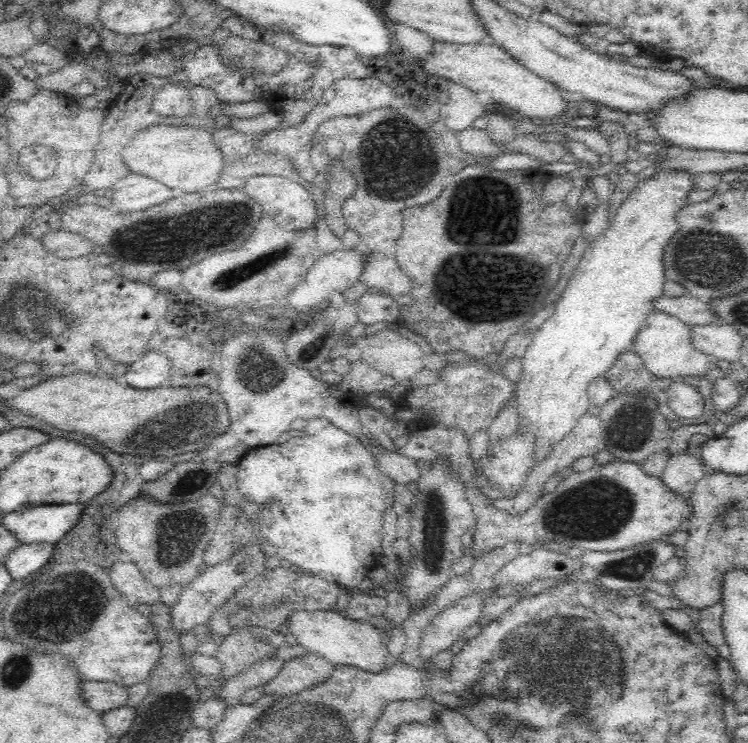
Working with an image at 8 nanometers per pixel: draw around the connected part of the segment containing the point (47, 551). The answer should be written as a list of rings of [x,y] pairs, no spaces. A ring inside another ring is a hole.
[[[53,544],[18,545],[3,562],[13,583],[21,582],[32,572],[40,570],[52,556]]]

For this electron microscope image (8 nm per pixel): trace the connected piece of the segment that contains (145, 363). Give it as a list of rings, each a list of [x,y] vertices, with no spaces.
[[[161,349],[147,353],[128,365],[126,374],[120,380],[136,390],[152,390],[167,385],[169,376],[170,361]]]

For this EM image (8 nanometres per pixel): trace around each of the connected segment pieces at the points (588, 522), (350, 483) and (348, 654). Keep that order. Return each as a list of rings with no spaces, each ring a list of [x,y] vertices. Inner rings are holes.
[[[433,425],[415,426],[408,434],[406,444],[397,447],[397,452],[430,463],[442,455],[450,459],[450,467],[466,485],[472,511],[476,513],[475,537],[472,537],[470,553],[476,560],[512,542],[534,546],[543,542],[560,542],[568,549],[579,548],[584,552],[624,550],[673,533],[690,518],[692,512],[689,499],[670,492],[658,476],[646,476],[638,463],[615,459],[596,465],[592,470],[574,471],[556,490],[543,494],[530,508],[514,515],[491,505],[488,494],[484,492],[485,483],[474,474],[469,445],[456,429],[448,431]]]
[[[316,418],[307,422],[307,427],[302,433],[292,434],[290,440],[280,444],[274,443],[261,447],[251,447],[248,452],[237,462],[237,489],[243,496],[245,502],[254,502],[260,508],[257,522],[257,534],[270,541],[280,559],[292,564],[292,568],[310,575],[316,575],[324,580],[337,584],[340,588],[345,588],[351,592],[355,586],[360,584],[360,580],[367,575],[367,571],[374,568],[381,558],[380,544],[382,544],[382,514],[385,508],[390,508],[393,500],[393,481],[386,478],[378,470],[373,454],[353,436],[347,432],[336,428],[322,418]]]
[[[295,610],[286,618],[287,630],[295,642],[309,653],[343,665],[352,665],[370,672],[380,672],[388,664],[385,642],[378,634],[376,625],[369,621],[351,620],[334,611]]]

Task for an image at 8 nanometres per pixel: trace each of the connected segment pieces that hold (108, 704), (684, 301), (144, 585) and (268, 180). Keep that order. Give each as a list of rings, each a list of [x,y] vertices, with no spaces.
[[[82,680],[78,687],[81,699],[94,712],[121,707],[128,698],[126,687],[115,682]]]
[[[662,294],[652,302],[652,310],[667,313],[690,327],[698,324],[718,324],[716,317],[710,313],[707,302],[690,298],[688,294],[677,298],[667,298]]]
[[[112,562],[109,569],[105,572],[110,577],[113,587],[125,596],[127,602],[135,606],[144,604],[152,606],[154,603],[160,602],[160,590],[154,588],[138,567],[132,562]]]
[[[272,175],[251,176],[244,179],[243,184],[244,186],[240,188],[243,193],[247,194],[252,200],[256,200],[278,222],[278,226],[287,231],[314,227],[316,208],[312,197],[310,197],[308,191],[302,188],[302,185],[292,182],[292,179]]]

